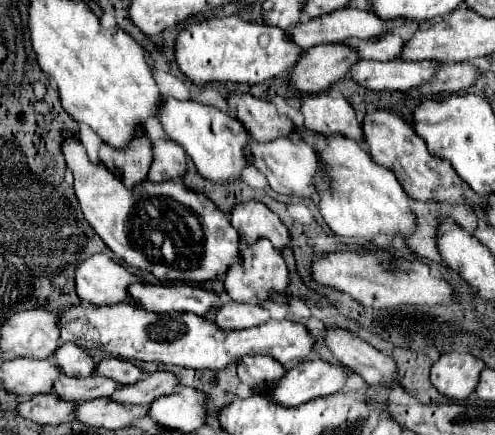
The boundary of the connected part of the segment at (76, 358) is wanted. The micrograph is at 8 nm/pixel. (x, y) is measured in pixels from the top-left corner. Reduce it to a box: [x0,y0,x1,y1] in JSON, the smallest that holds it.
[53,343,95,377]

